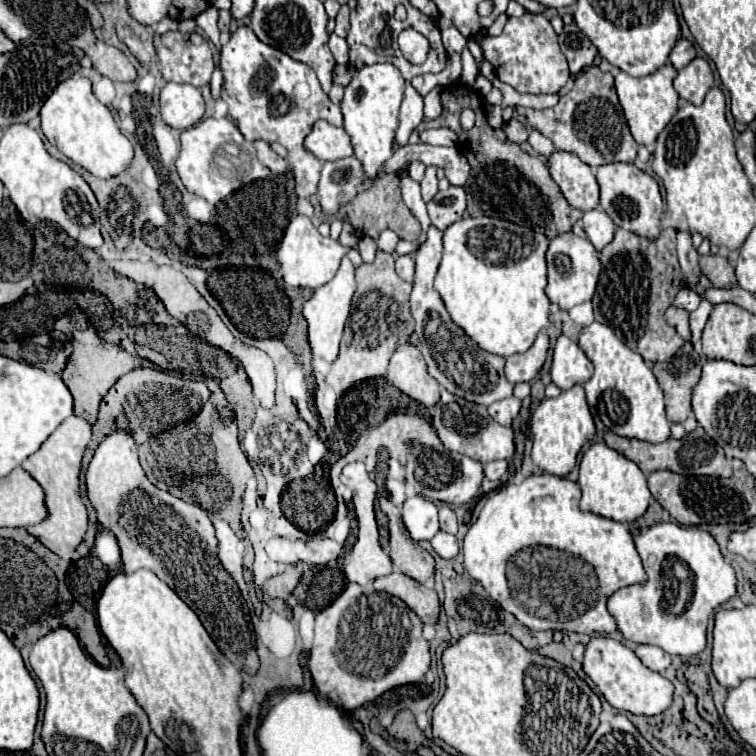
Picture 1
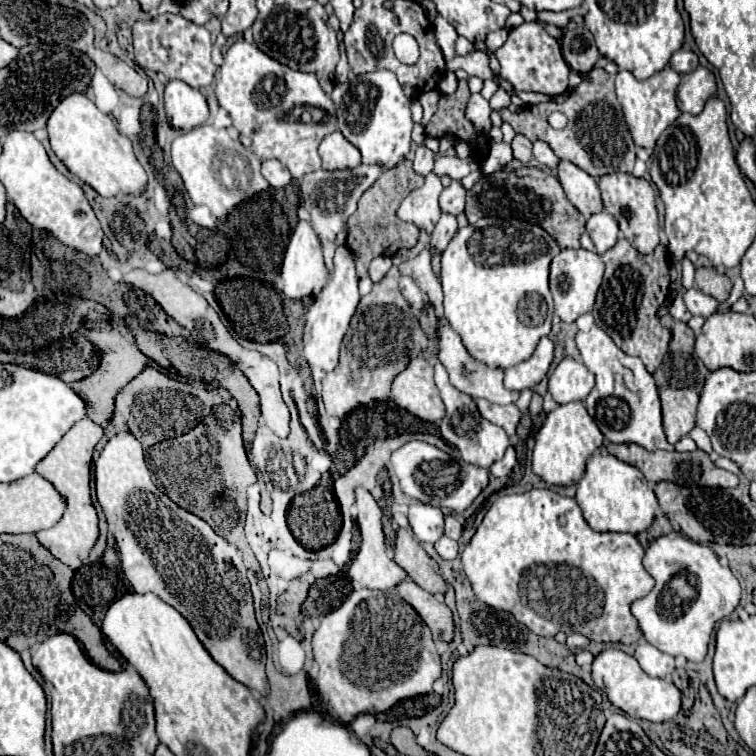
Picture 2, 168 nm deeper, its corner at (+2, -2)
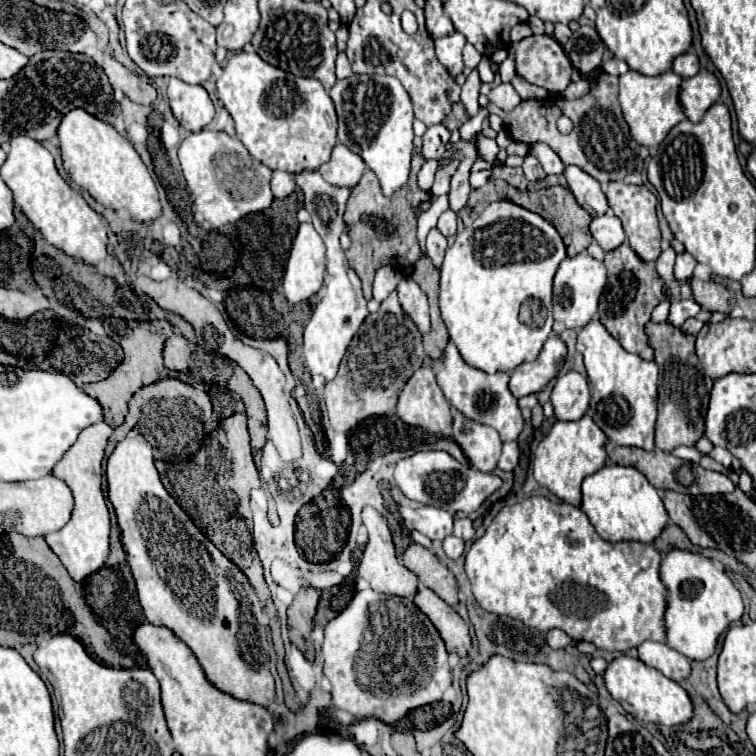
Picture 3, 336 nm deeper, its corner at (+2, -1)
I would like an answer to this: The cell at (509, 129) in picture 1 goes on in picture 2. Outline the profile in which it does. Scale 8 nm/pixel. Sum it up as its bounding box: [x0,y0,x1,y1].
[511,134,531,164]

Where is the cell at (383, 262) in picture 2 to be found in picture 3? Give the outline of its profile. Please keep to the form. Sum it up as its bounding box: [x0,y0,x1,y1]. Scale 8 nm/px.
[373,265,403,303]

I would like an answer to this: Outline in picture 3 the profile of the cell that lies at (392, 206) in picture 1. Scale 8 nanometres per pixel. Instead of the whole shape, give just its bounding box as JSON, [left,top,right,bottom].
[345,171,439,311]

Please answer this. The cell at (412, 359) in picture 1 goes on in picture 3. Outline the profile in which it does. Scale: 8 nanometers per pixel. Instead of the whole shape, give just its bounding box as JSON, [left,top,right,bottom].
[397,367,451,435]

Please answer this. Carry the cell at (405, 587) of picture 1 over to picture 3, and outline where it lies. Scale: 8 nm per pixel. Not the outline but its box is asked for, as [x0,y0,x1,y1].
[413,585,471,657]

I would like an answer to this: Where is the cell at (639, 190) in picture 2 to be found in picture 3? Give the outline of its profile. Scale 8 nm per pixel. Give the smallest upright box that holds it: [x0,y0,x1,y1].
[607,181,661,261]

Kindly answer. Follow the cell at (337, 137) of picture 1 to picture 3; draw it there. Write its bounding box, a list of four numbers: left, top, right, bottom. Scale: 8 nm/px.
[319,145,365,189]

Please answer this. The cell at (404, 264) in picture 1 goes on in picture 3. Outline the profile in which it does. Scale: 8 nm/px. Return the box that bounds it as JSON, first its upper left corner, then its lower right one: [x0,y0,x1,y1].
[397,277,431,335]

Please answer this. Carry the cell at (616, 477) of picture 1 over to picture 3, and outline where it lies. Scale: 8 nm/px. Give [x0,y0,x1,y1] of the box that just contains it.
[583,465,669,543]

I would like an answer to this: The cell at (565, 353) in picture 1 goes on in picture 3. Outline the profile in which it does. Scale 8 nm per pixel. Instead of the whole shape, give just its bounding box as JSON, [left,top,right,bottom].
[551,371,591,421]

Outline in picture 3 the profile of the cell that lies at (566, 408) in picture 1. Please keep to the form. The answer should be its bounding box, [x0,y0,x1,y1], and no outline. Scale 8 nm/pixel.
[533,415,607,507]

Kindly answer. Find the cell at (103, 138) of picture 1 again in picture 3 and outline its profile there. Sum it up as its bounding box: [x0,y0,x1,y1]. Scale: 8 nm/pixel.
[57,109,161,225]

